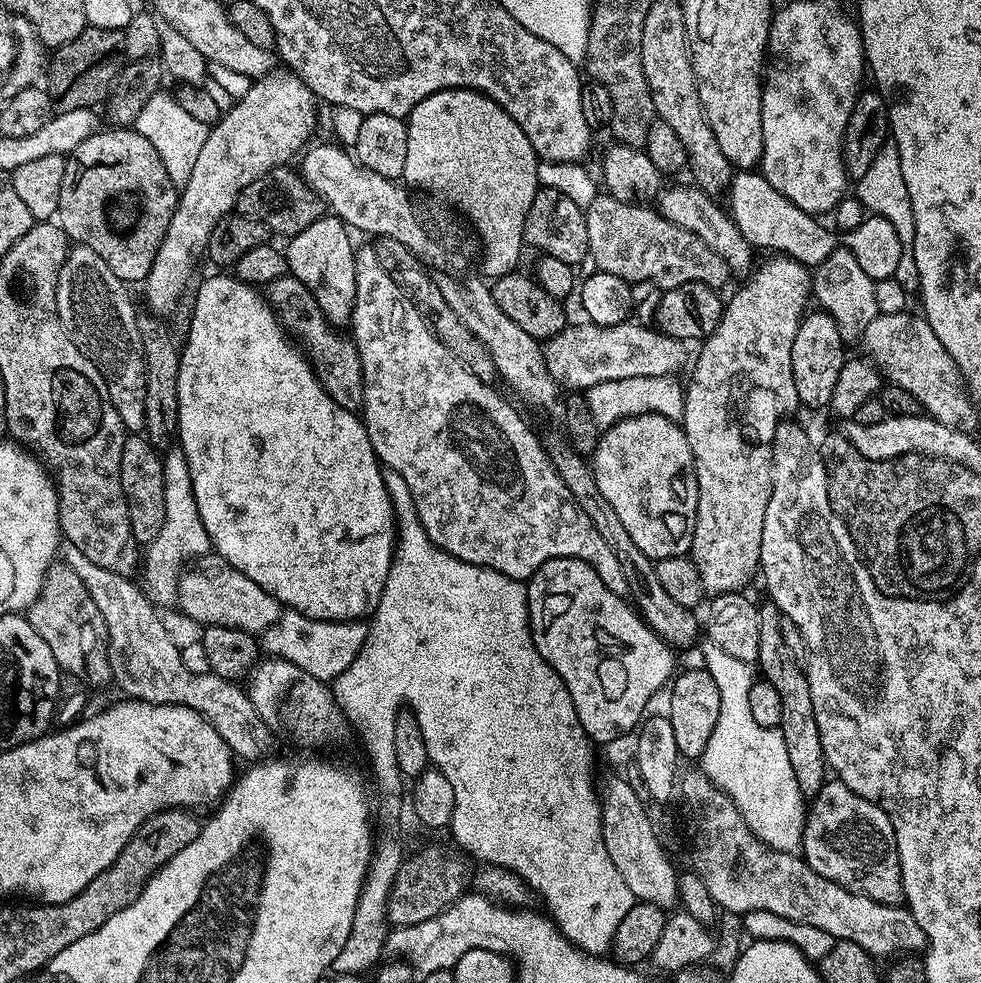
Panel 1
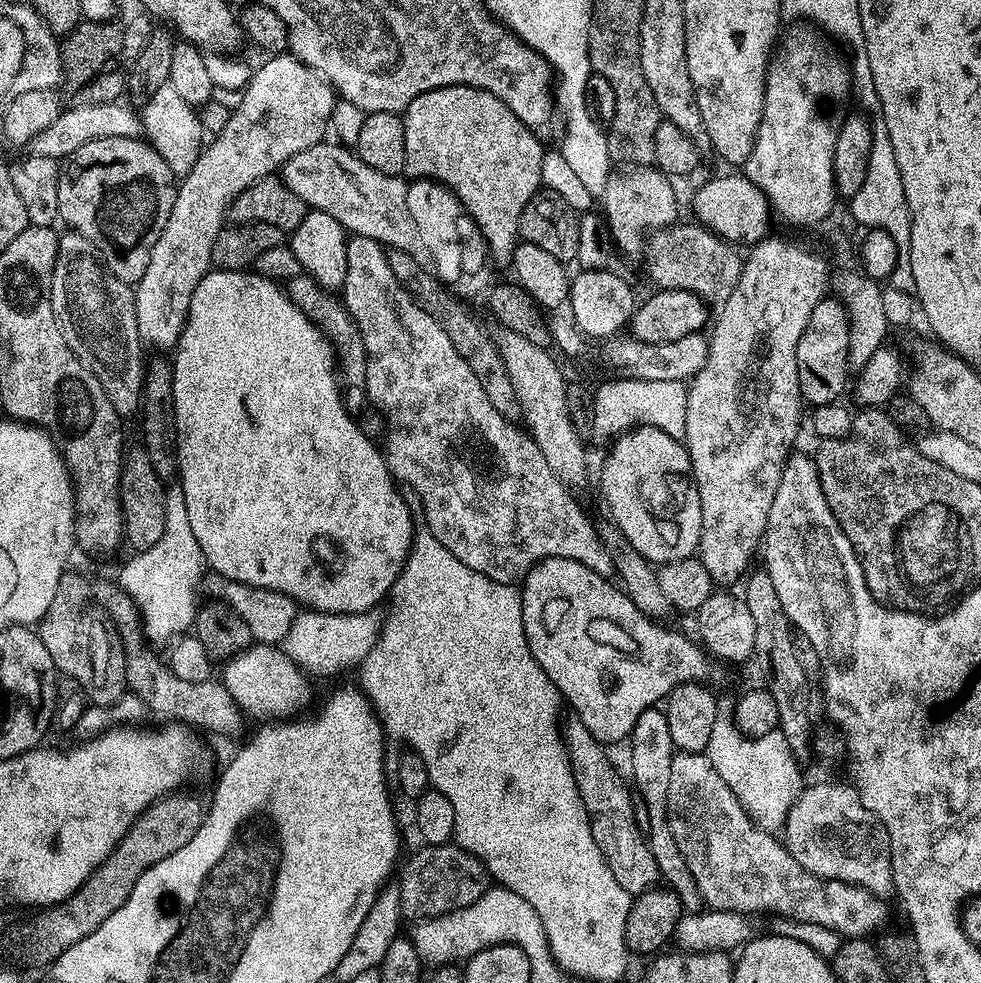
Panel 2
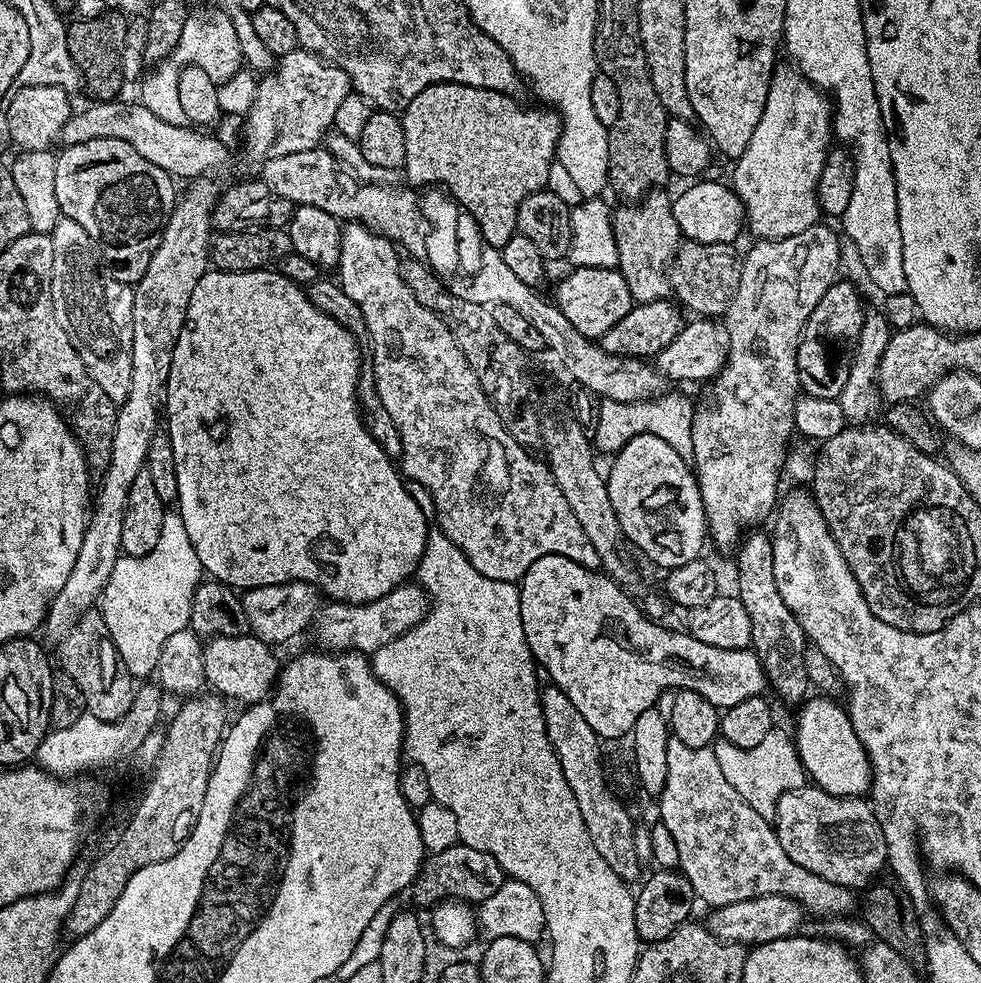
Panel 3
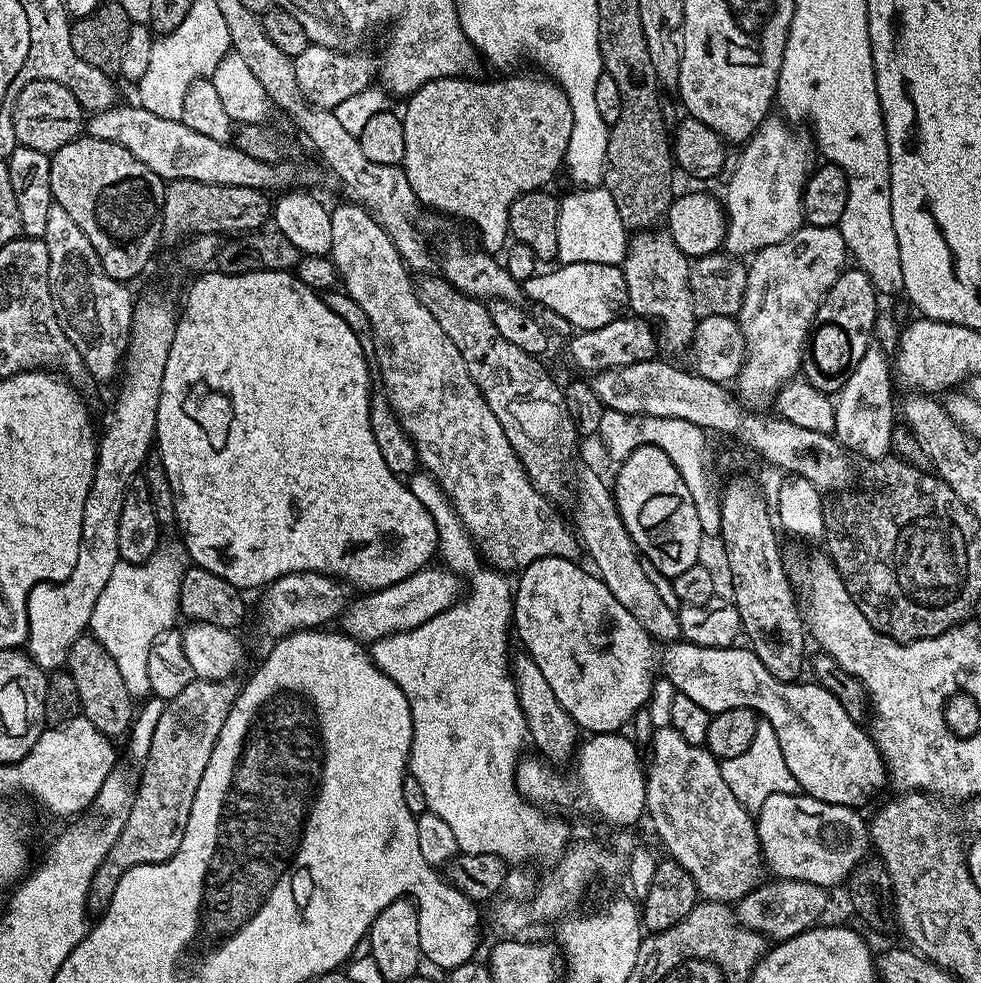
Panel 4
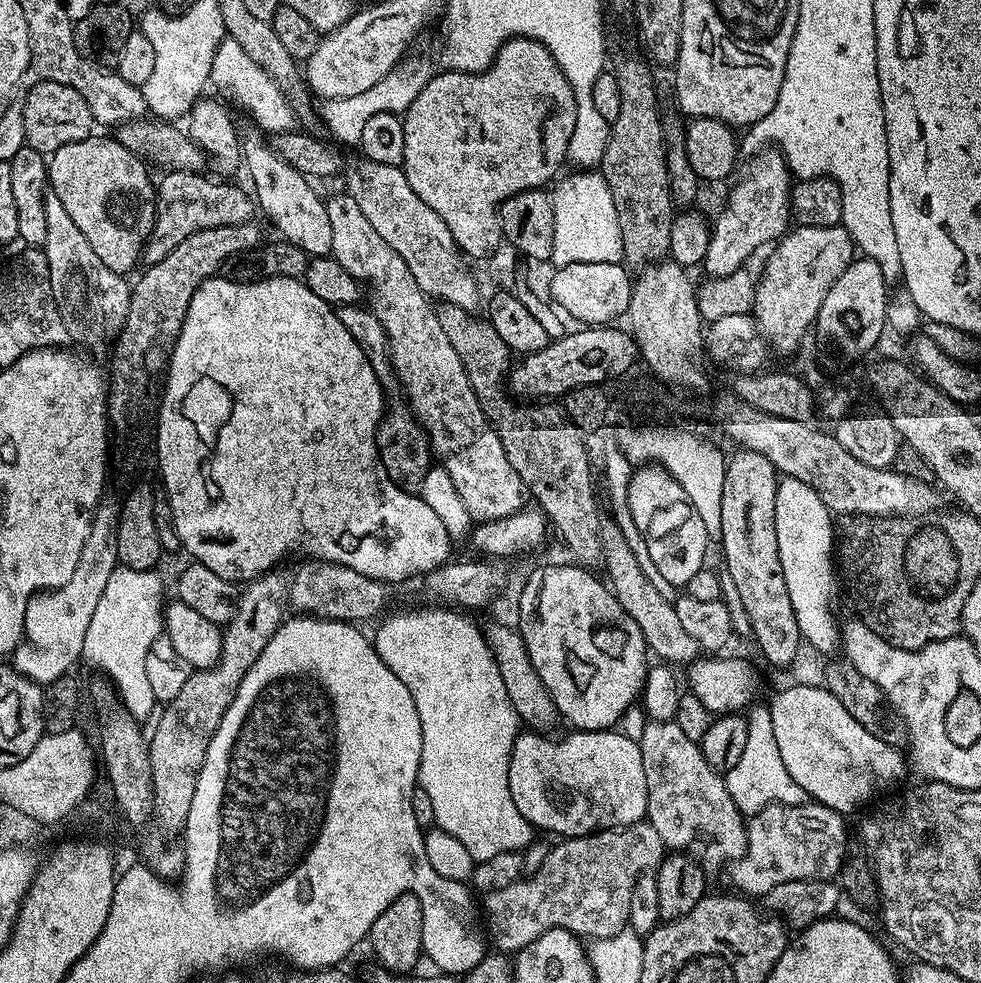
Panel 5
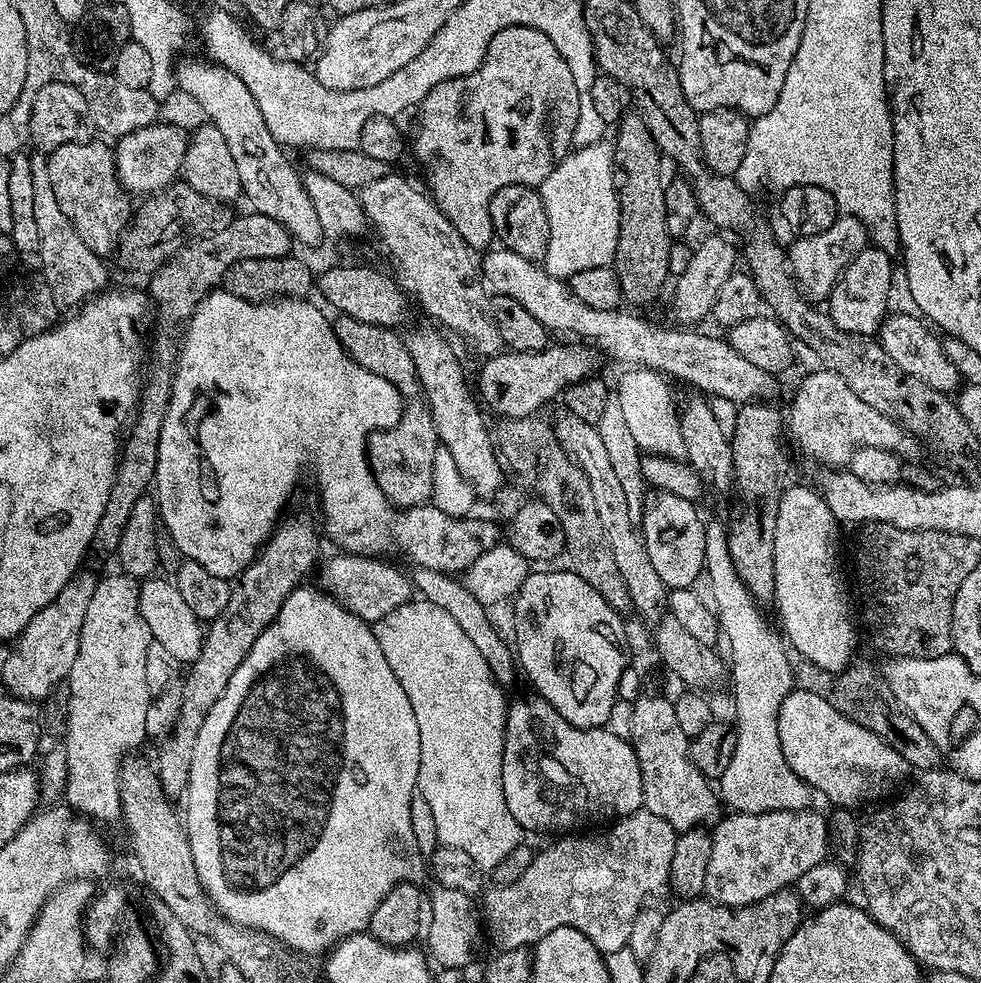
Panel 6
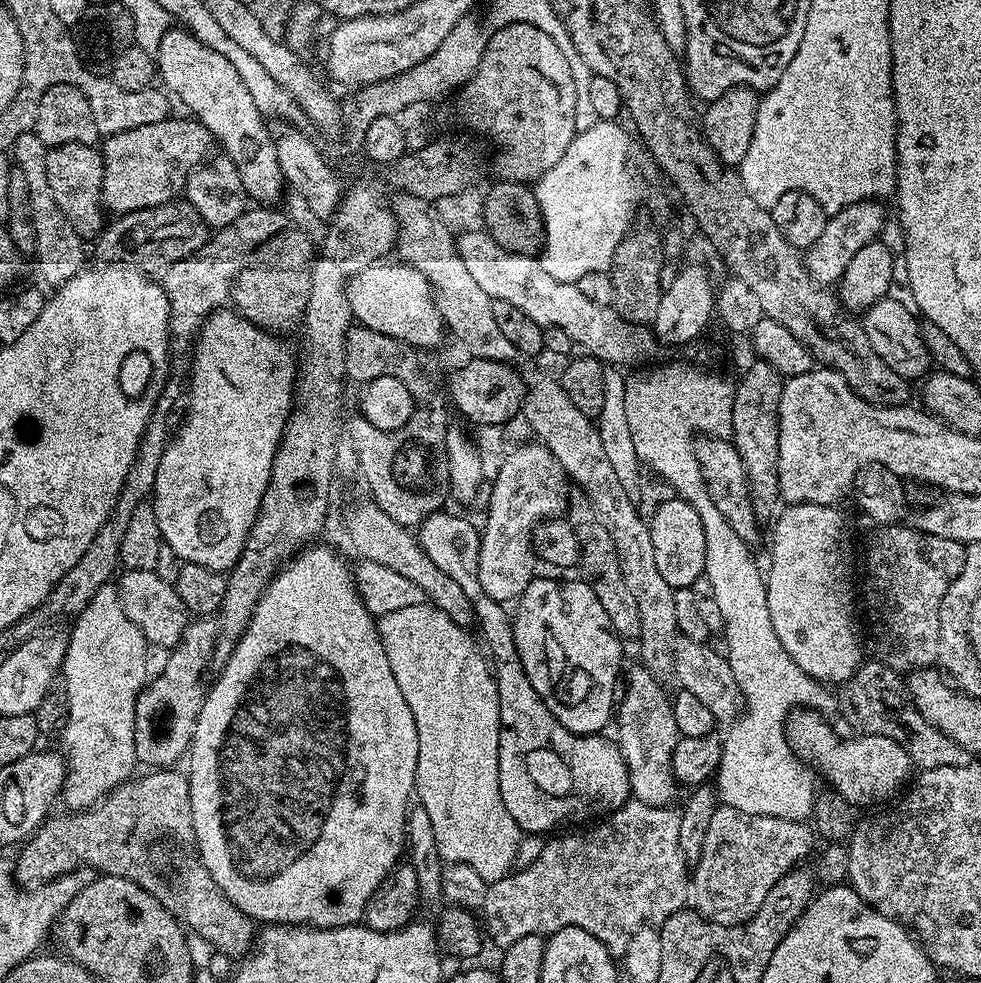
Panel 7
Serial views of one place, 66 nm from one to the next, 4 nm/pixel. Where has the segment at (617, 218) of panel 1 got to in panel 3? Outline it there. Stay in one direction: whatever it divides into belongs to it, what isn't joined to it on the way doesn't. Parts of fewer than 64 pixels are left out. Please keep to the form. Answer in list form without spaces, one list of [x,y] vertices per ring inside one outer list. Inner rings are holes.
[[[681,243],[670,269],[671,287],[674,289],[675,299],[689,313],[692,311],[692,314],[700,318],[720,318],[728,311],[744,269],[741,253],[736,253],[735,250],[731,244]]]

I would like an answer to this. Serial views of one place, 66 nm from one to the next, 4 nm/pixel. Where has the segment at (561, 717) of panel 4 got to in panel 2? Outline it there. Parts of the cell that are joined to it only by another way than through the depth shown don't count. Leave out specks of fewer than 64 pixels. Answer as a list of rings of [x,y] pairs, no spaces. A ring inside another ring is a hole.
[[[565,719],[562,724],[564,744],[568,747],[568,757],[572,763],[572,773],[584,802],[584,809],[592,821],[594,842],[598,842],[598,850],[606,858],[614,878],[618,878],[618,886],[622,890],[639,894],[653,887],[661,879],[657,862],[648,848],[645,829],[636,821],[636,808],[632,805],[633,793],[629,785],[620,781],[612,760],[607,756],[605,745],[601,744],[581,720]]]

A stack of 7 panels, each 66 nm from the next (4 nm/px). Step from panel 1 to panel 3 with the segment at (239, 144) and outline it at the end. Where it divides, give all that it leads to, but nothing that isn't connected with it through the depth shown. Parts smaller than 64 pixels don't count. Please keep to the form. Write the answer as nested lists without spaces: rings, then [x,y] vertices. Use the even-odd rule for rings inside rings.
[[[296,47],[290,54],[279,57],[271,74],[259,81],[252,108],[242,120],[242,140],[248,156],[256,162],[279,158],[286,154],[321,147],[329,130],[335,125],[338,106],[352,92],[352,82],[338,66],[329,64],[320,56]],[[197,178],[187,185],[188,188],[179,193],[176,209],[170,214],[170,218],[166,222],[166,226],[162,230],[162,238],[158,242],[158,250],[154,250],[154,258],[150,258],[150,266],[146,266],[146,274],[142,274],[142,278],[134,285],[134,310],[132,317],[134,318],[134,350],[132,351],[133,366],[130,370],[130,394],[128,400],[122,402],[116,409],[116,425],[114,426],[114,434],[112,435],[112,445],[110,446],[110,458],[108,463],[102,469],[104,477],[100,480],[100,489],[95,489],[94,499],[90,504],[90,515],[86,520],[84,537],[82,538],[82,547],[78,549],[78,558],[74,562],[74,570],[70,570],[70,578],[66,578],[66,586],[62,586],[62,590],[58,590],[58,594],[53,600],[48,603],[48,610],[42,625],[43,631],[48,631],[53,638],[59,638],[67,634],[70,629],[75,626],[82,618],[84,612],[89,611],[99,601],[100,595],[104,592],[106,582],[110,578],[110,570],[114,570],[114,562],[118,562],[122,558],[120,551],[120,543],[122,542],[122,518],[126,514],[126,494],[130,494],[130,485],[134,482],[134,478],[138,478],[140,472],[145,471],[148,462],[148,451],[150,450],[150,438],[154,438],[154,434],[158,431],[159,422],[162,420],[162,405],[168,387],[168,379],[170,378],[170,362],[174,358],[174,346],[178,342],[178,334],[182,334],[182,326],[186,322],[186,310],[190,306],[190,294],[194,294],[194,286],[198,286],[198,278],[202,278],[204,273],[210,268],[210,245],[214,235],[214,227],[212,214],[215,210],[215,204],[218,197],[218,187],[212,178]]]

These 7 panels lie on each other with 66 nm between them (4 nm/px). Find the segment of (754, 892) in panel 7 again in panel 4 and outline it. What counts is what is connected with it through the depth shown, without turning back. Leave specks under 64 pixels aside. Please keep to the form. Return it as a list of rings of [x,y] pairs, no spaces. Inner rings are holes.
[[[772,793],[755,813],[756,833],[760,839],[760,854],[763,863],[776,878],[801,880],[818,887],[832,890],[835,884],[843,885],[854,869],[870,852],[870,828],[855,808],[822,802],[813,796],[792,793]]]

